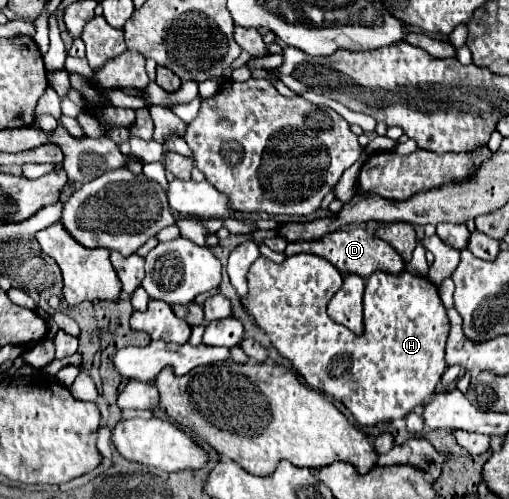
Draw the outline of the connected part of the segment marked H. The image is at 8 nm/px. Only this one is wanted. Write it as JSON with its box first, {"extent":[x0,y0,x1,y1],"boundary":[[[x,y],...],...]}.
{"extent":[244,254,450,426],"boundary":[[[296,254],[282,264],[276,264],[260,256],[250,266],[248,286],[250,294],[244,302],[246,312],[254,318],[256,326],[266,332],[270,344],[294,364],[294,370],[308,382],[310,388],[340,400],[354,414],[360,426],[374,426],[384,420],[404,418],[414,410],[414,406],[426,404],[426,400],[432,398],[434,388],[446,370],[444,344],[450,332],[450,322],[436,284],[426,277],[416,276],[408,270],[400,274],[374,272],[366,280],[364,332],[361,335],[336,324],[326,314],[326,304],[342,286],[340,272],[326,258],[314,254]]]}

